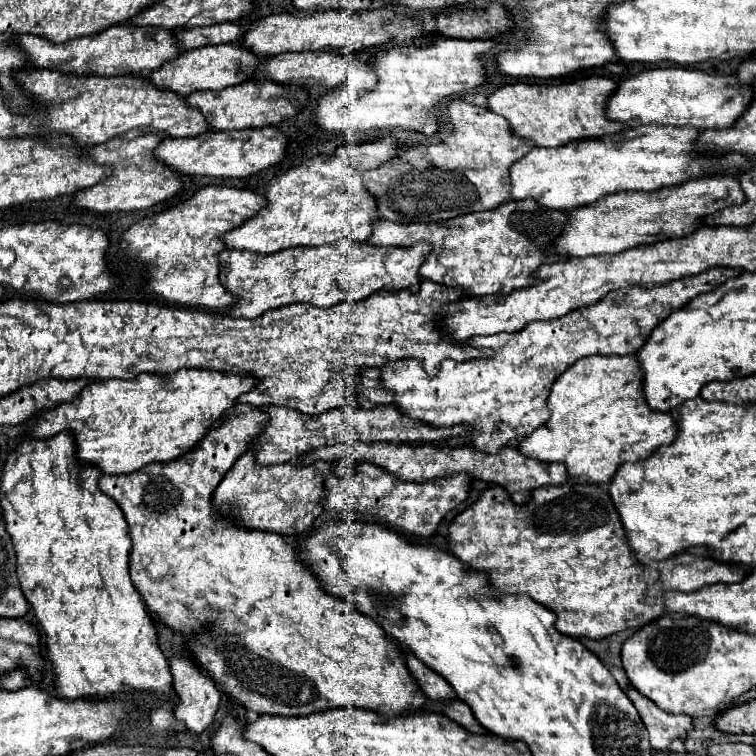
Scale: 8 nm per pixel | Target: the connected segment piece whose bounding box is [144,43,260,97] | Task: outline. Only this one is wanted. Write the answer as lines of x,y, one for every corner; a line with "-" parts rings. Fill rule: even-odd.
236,43
210,45
210,47
198,47
198,49
186,51
186,55
178,55
178,59
174,59
174,63
166,63
166,67
162,67
162,71
154,71
154,75
146,75
144,79
150,79
150,83
154,83
154,87
162,87
162,89
174,91
184,97
184,95
190,95
190,93
202,91
202,89
220,91
230,85
238,85
252,77
258,61
260,59
254,53
242,51
242,47

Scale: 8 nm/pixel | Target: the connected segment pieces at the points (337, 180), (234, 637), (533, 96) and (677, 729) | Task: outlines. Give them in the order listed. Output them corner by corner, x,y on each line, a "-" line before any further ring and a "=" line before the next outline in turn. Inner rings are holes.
386,137
370,143
348,143
334,157
312,157
300,167
274,177
264,187
266,205
240,227
226,231
222,241
228,249
252,253
276,253
290,247
326,245
348,237
356,227
376,219
376,201
362,185
362,173
368,167
380,167
396,155
396,139
=
238,405
232,409
230,417
216,429
210,429
206,433
206,437
202,437
198,441
196,447
192,447
188,453
184,453
182,457
178,457
176,461
168,461
168,463
150,463
144,469
136,471
136,473
128,473
128,475
102,475
100,477
100,489
102,493
106,493
108,497
112,497
118,507
124,511
126,523
130,527
130,537
132,537
132,549
130,549
130,577
134,587
138,589
138,593
142,595
142,599
146,601
148,611
158,617
166,627
170,627
176,633
182,633
188,641
188,649
194,653
194,657
198,659
200,667
216,681
216,685
220,687
220,691
234,699
238,705
242,705
246,711
250,713
258,713
258,715
310,715
316,711
326,711
326,709
334,709
334,707
362,707
362,709
374,709
380,715
398,715
404,711
412,711
412,709
420,709
424,703
424,695
420,691
420,687
416,685
416,681
410,677
406,663
404,663
404,655
402,649
396,641
388,639
384,629
370,619
368,615
362,615
354,605
346,603
344,599
332,597
328,595
318,577
310,571
310,567
300,559
300,553
296,547
292,547
282,535
278,533
264,533
264,531
256,531
256,529
242,529
242,527
234,527
234,523
226,523
226,519
216,519
216,515
212,513
210,507
210,499
214,489
218,487
218,483
224,479
224,475
228,473
228,469
234,465
234,461
246,453
248,443
260,435
264,423
266,423
266,413
262,413
256,407
250,405
=
586,77
564,85
514,83
496,89
488,97
488,109
502,115
518,139
532,141
536,147
558,147
574,139
604,137
624,129
624,125
604,117
606,99
614,89
616,83
608,77
=
632,687
628,689
626,695
634,703
634,707
638,709
638,713
640,713
640,717
650,733
650,743
656,751
668,753
668,747
674,739
684,739
684,737
690,737
694,733
694,725
692,725
692,719
688,715
666,713
660,707
656,707
656,703
646,699
644,695
640,695

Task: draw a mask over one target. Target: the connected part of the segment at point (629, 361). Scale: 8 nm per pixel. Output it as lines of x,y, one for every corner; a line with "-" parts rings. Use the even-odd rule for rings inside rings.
632,355
628,357
584,357
578,359
570,369
566,369
556,381
554,391
548,397
550,419
540,425
534,433
524,437
520,443
520,453
538,459
542,463
564,463
568,479
574,483
588,483
608,487
616,469
624,463
636,463
652,455
660,445
670,445
676,435
676,423
670,413
652,413
642,395
642,373

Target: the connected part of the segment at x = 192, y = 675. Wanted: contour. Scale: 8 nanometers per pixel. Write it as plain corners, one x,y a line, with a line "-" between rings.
174,655
168,659
168,665
174,677
174,691
180,697
180,703
174,711
174,715
178,715
176,719
184,721
192,733
206,731
220,707
222,693
214,681
190,661

